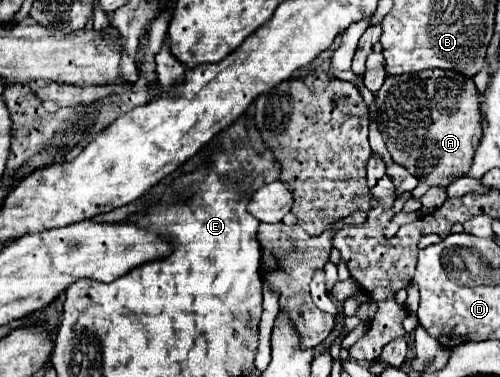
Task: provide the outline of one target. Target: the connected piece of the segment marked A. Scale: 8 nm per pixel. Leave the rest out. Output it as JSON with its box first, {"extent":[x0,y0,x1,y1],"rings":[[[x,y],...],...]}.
{"extent":[375,70,481,188],"rings":[[[423,70],[417,76],[387,76],[381,90],[375,94],[379,108],[377,126],[393,162],[405,166],[419,182],[427,186],[447,188],[457,178],[465,176],[473,164],[475,150],[481,142],[481,110],[479,94],[471,78],[455,76],[449,70]]]}

